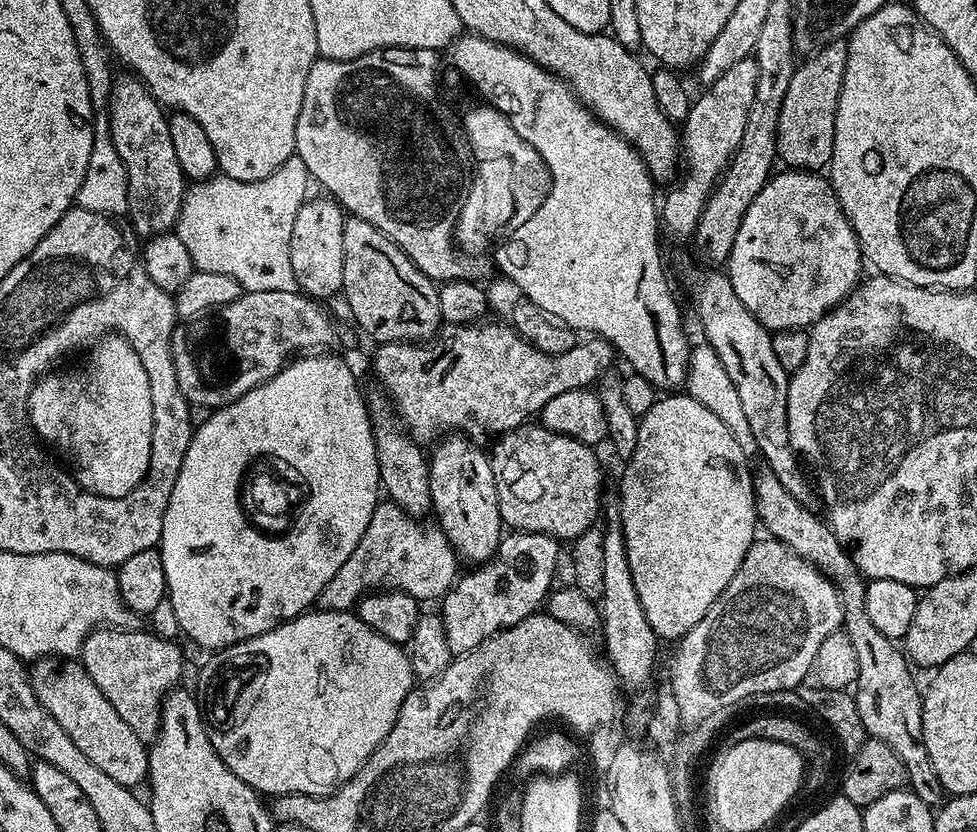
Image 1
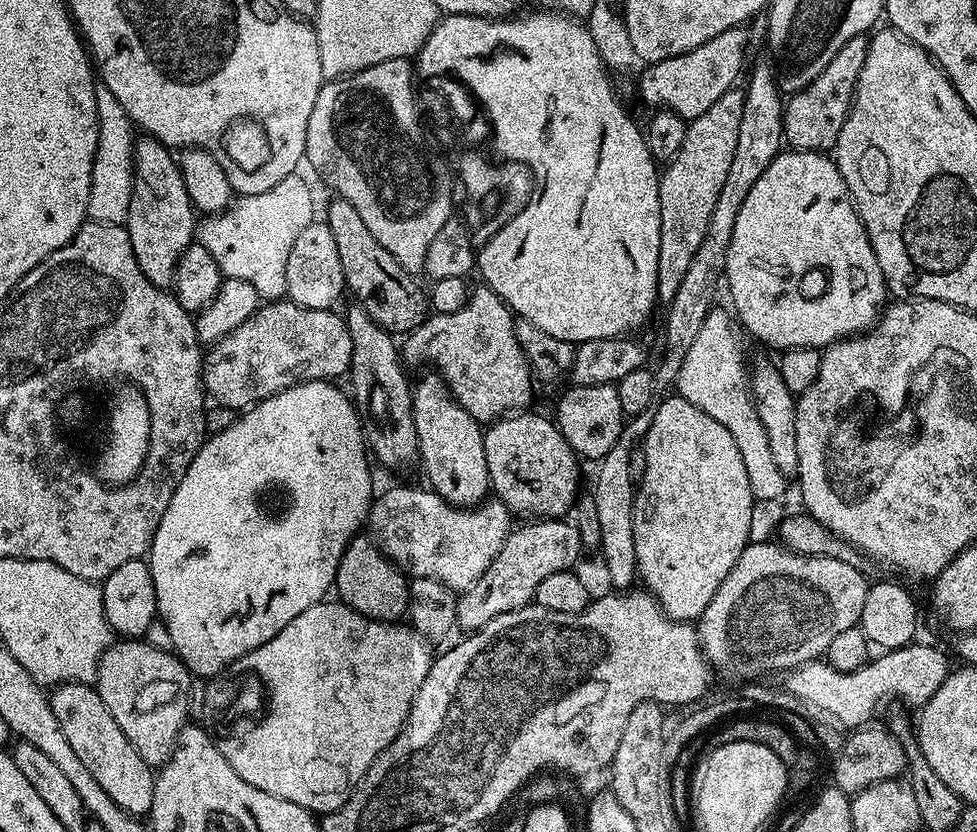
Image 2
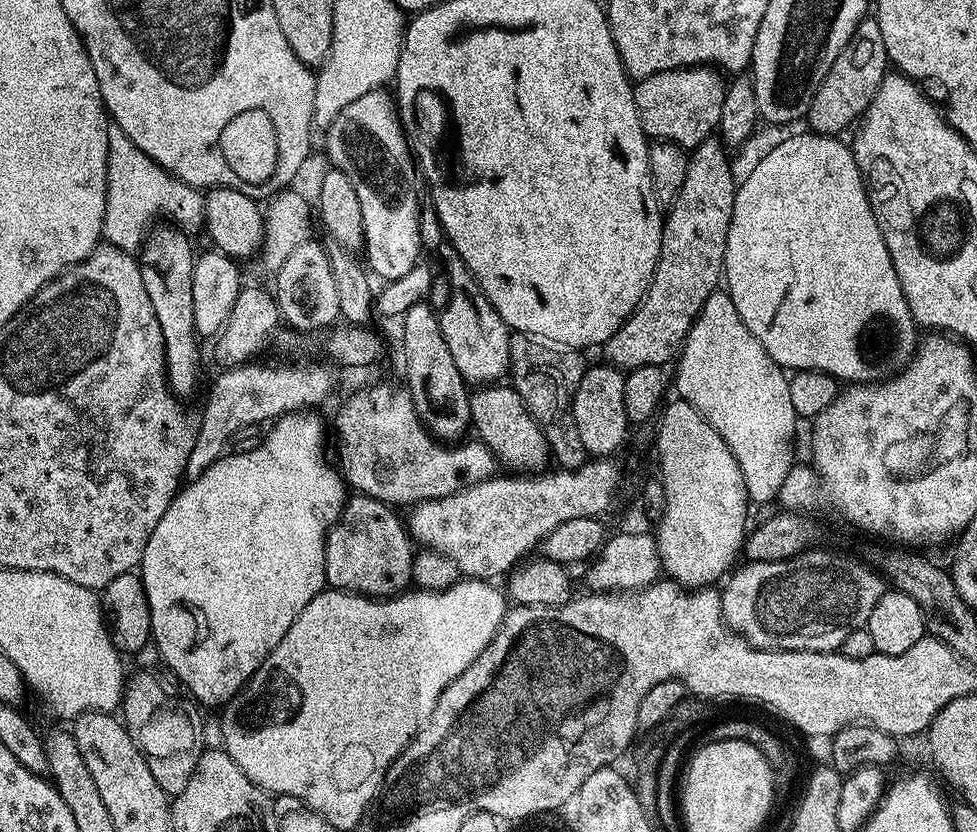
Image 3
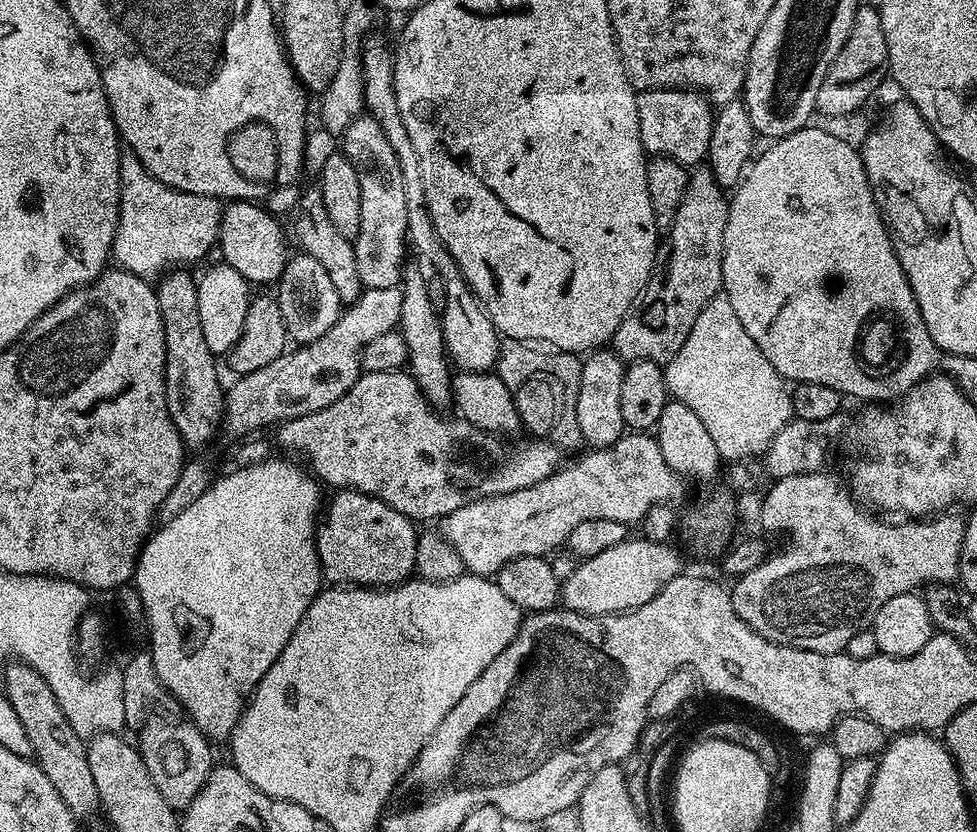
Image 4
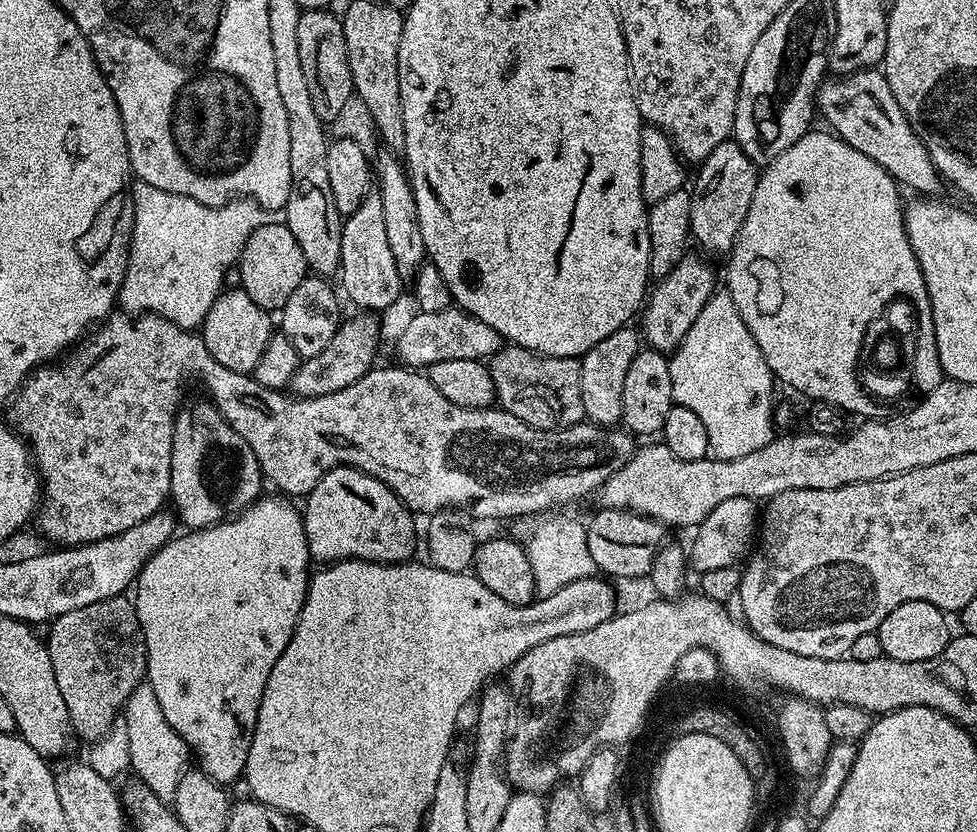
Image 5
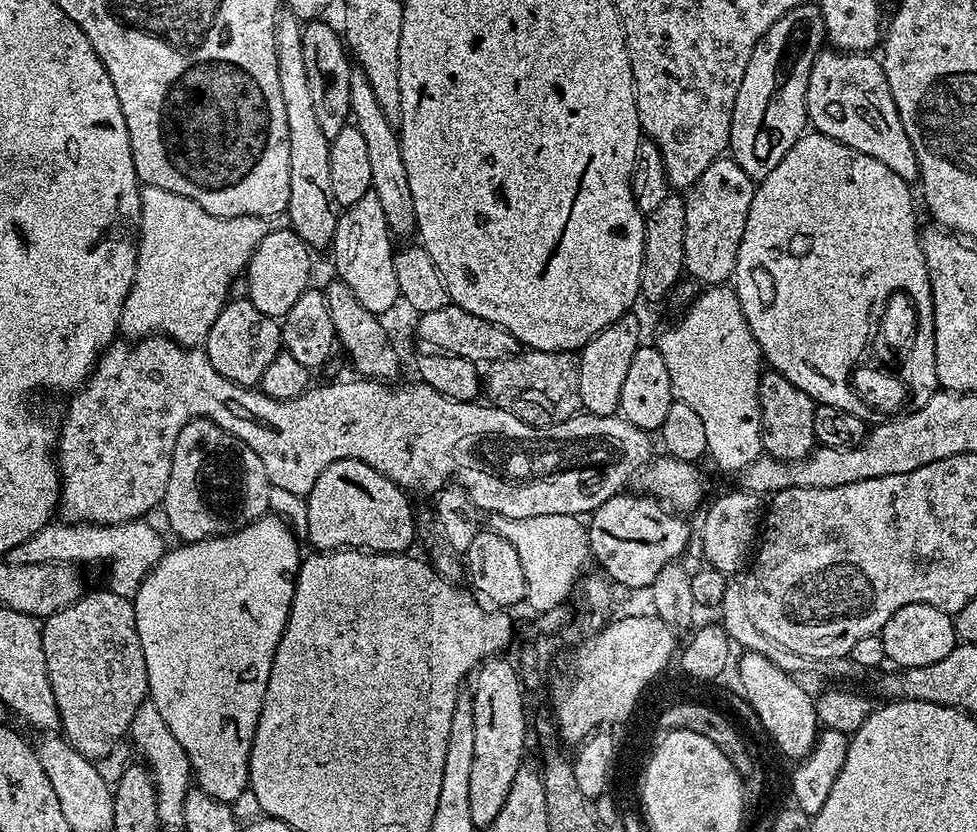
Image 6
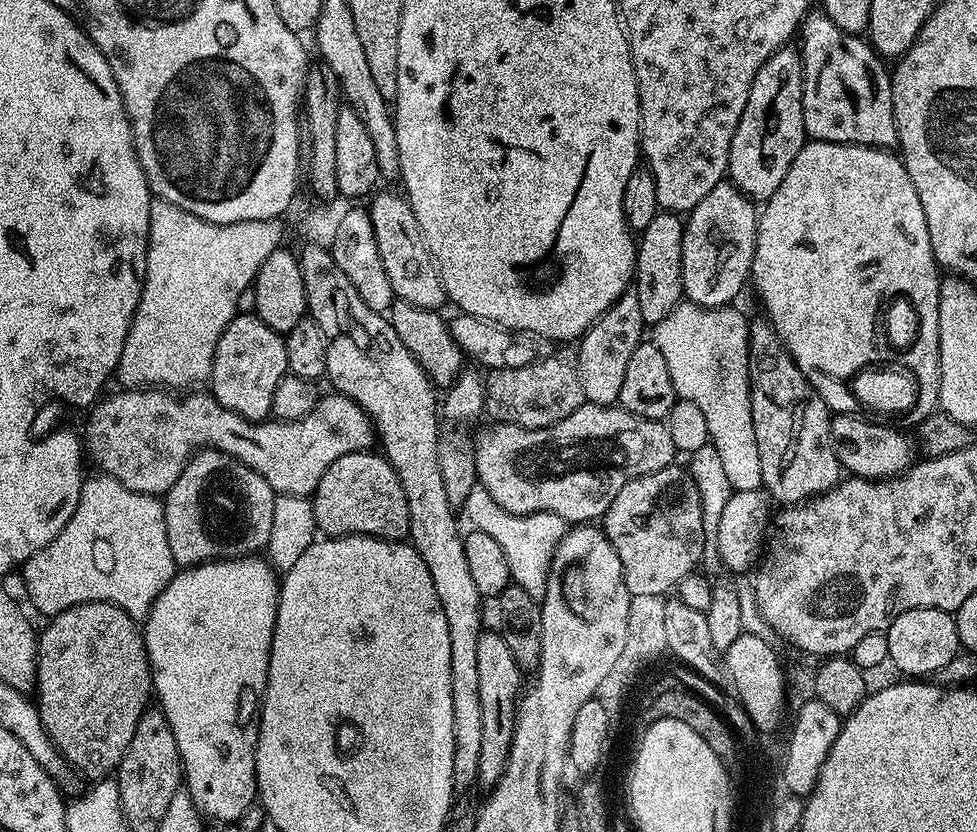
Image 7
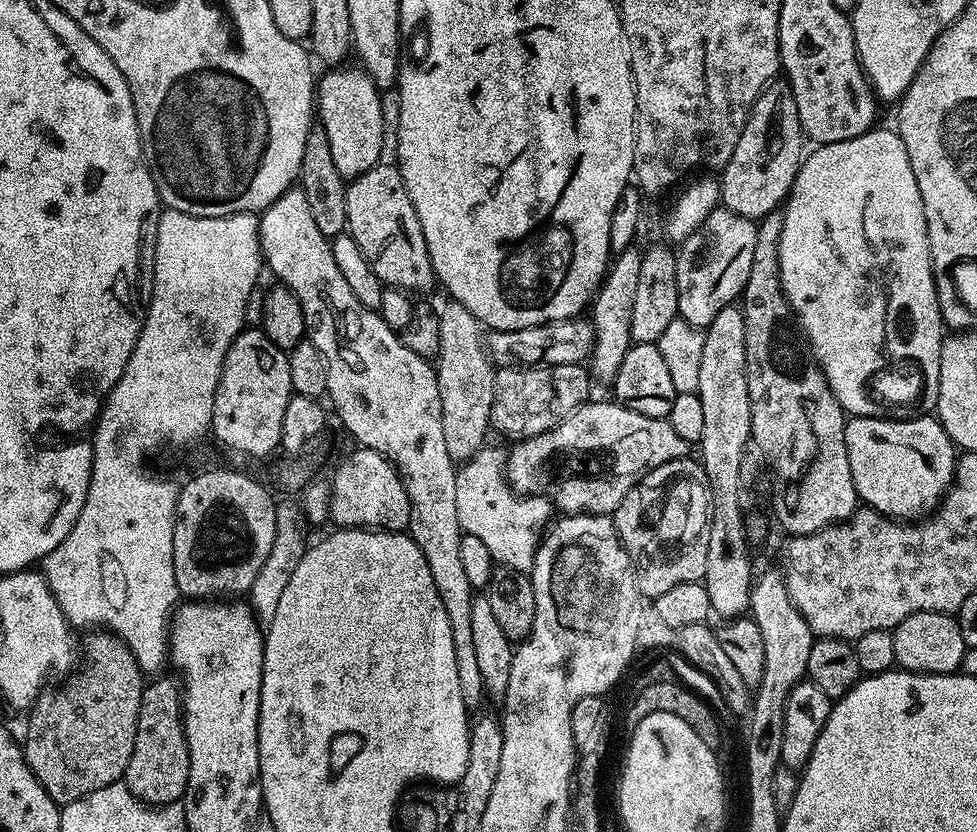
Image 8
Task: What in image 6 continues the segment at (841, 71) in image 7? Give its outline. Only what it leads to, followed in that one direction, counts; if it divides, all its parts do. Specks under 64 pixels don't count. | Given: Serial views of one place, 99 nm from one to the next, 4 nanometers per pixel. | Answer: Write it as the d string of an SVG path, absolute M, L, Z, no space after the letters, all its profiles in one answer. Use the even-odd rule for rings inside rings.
M820 50L816 53L810 78L808 79L808 123L815 131L821 132L823 136L829 136L837 140L839 144L850 146L870 158L878 158L890 170L909 182L915 181L918 176L918 165L916 155L912 149L912 143L906 138L906 130L900 121L898 110L894 106L894 98L890 94L890 86L886 82L884 65L875 55L861 54L858 52L847 52L845 50L832 50L825 52Z

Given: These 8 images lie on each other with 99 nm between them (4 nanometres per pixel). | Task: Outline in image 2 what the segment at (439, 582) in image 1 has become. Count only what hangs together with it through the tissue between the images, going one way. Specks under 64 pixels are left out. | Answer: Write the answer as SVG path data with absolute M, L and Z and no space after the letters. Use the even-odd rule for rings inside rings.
M424 486L388 488L370 505L370 525L388 559L413 577L429 576L453 590L470 589L482 578L513 531L511 515L499 498L488 498L475 506L457 506Z

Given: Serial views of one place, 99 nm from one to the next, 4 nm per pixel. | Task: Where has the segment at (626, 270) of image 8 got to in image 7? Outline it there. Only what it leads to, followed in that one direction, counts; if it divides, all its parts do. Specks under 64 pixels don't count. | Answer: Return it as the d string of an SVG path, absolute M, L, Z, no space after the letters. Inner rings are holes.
M626 290L578 341L578 374L582 378L582 390L587 403L612 406L619 401L630 354L634 354L634 350L645 336L646 325L642 318L642 310L638 307L636 293Z

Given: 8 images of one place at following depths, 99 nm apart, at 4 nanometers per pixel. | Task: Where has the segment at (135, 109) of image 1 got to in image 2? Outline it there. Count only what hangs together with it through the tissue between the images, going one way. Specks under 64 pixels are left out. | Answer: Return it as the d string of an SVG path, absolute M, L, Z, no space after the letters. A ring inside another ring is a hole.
M140 139L135 141L132 150L134 179L128 198L126 227L142 274L155 288L168 290L176 279L178 262L189 244L193 243L198 220L195 220L192 199L186 194L177 157L157 140Z

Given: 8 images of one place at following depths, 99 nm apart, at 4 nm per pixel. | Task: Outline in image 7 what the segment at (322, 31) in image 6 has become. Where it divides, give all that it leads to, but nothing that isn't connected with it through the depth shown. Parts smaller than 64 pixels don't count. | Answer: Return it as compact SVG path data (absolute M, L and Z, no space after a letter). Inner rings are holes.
M323 62L309 67L304 78L303 117L306 119L306 164L312 167L312 192L320 200L337 199L338 165L337 165L337 122L342 107L340 80L334 70Z

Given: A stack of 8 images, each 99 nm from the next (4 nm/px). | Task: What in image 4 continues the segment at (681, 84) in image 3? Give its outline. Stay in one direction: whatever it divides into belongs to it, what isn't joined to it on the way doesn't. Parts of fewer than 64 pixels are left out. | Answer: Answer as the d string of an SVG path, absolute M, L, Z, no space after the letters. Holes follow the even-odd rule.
M648 88L641 91L635 99L638 106L640 140L648 140L648 144L645 144L641 149L648 155L652 148L656 148L656 158L666 157L683 167L695 167L694 164L699 161L701 163L707 157L710 134L712 133L712 121L714 119L713 111L710 112L706 109L705 104L697 100L692 94L681 94L678 90L662 92L654 89Z

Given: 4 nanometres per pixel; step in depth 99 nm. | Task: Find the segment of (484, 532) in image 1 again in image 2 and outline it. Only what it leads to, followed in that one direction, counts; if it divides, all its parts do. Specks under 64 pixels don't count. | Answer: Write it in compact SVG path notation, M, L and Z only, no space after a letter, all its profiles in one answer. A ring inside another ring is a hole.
M431 370L412 388L412 417L420 443L419 463L424 463L427 487L449 504L475 506L490 492L484 432L481 421L475 420L456 401L439 371Z

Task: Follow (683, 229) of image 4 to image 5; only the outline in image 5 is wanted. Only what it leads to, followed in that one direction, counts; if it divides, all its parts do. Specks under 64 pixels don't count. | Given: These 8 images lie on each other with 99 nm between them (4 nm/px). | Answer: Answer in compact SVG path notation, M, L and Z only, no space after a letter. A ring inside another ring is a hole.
M684 254L663 278L655 281L654 287L647 293L639 313L639 335L649 348L657 350L675 350L686 338L686 330L694 326L694 318L702 314L702 306L706 306L717 287L716 276L712 268L700 256Z

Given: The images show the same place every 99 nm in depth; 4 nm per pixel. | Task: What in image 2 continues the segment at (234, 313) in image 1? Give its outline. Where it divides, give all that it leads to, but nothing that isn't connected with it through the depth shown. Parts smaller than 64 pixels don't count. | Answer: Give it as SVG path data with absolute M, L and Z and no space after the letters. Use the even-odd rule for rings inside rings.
M287 298L265 303L209 352L202 368L202 387L211 399L235 410L247 410L281 388L307 379L335 381L335 376L345 375L352 366L350 330L341 313L303 308Z

